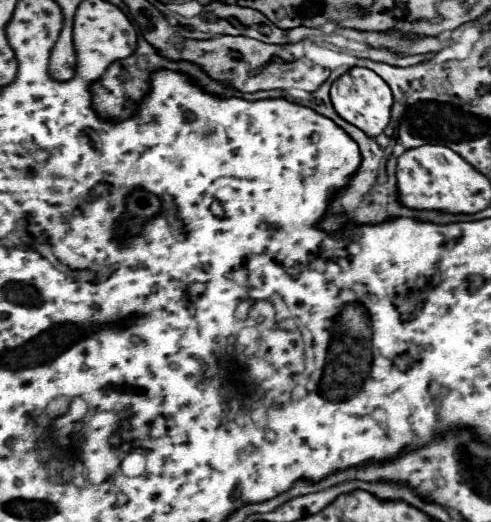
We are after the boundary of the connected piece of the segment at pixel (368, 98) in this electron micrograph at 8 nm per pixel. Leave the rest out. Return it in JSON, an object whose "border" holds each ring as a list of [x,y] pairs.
{"border":[[[352,67],[350,71],[346,71],[342,77],[338,77],[332,83],[332,87],[330,87],[330,99],[332,99],[332,105],[334,105],[336,113],[344,121],[356,125],[358,129],[362,129],[369,137],[378,136],[390,122],[390,107],[394,103],[390,87],[374,71],[370,71],[370,69]]]}

